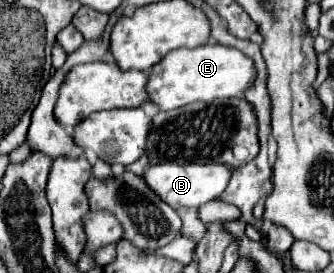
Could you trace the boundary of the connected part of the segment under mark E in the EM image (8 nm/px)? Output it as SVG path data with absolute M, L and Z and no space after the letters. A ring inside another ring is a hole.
M203 44L199 48L179 48L169 52L155 68L149 70L147 96L161 112L175 110L193 102L213 102L217 98L243 96L255 78L253 62L235 48L221 44Z

